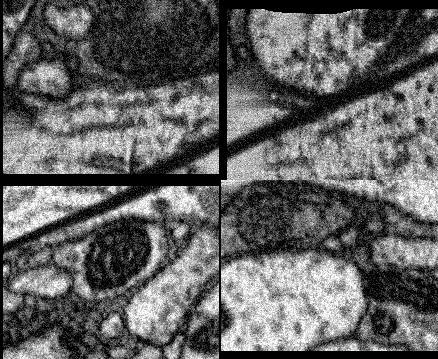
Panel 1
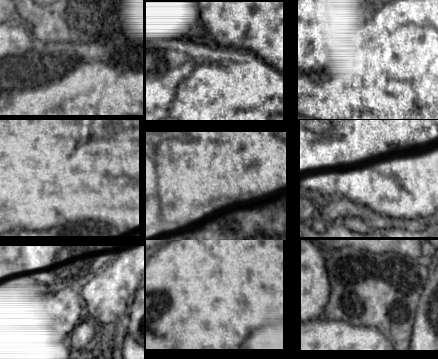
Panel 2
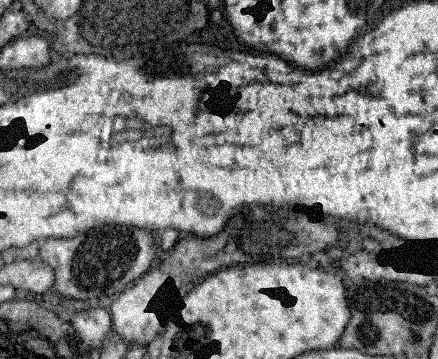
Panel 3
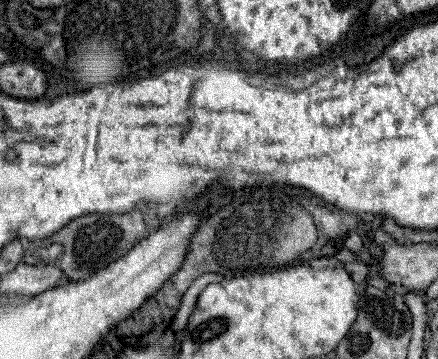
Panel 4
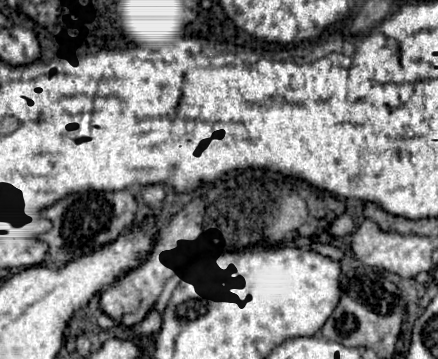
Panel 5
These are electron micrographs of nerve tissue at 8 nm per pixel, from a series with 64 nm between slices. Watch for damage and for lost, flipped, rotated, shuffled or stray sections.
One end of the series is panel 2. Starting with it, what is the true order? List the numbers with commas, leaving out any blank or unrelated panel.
2, 3, 1, 5, 4

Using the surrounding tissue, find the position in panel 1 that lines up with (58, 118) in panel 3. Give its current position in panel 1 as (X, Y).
(79, 143)

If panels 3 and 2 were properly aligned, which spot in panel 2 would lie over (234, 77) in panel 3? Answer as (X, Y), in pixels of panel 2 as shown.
(210, 74)

